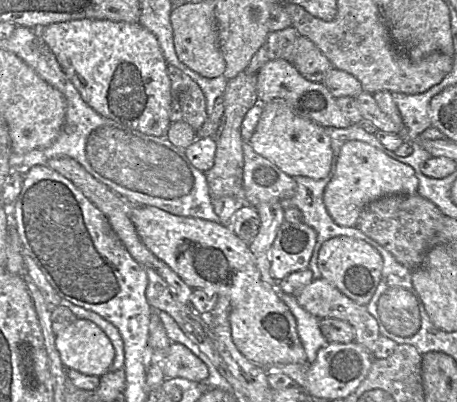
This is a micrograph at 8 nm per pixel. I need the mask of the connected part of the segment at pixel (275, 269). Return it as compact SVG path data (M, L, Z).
M284 221L270 249L270 271L276 281L308 268L316 244L316 231L304 222Z

